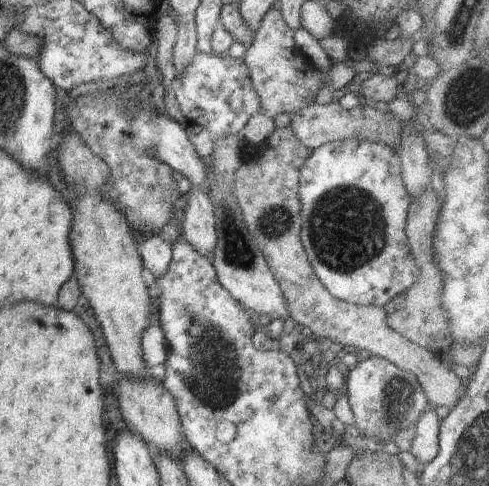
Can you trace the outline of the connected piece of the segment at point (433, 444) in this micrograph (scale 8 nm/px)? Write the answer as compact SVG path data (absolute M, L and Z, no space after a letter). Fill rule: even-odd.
M432 408L414 426L415 437L412 439L409 451L417 462L429 462L437 455L440 425L441 421Z

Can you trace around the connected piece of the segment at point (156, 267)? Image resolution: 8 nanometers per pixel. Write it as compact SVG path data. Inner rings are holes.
M160 235L144 236L136 241L143 268L148 268L156 277L163 275L169 267L172 251L171 244Z

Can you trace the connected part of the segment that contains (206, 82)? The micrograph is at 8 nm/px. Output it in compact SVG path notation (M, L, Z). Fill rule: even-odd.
M198 53L193 63L185 69L185 74L175 79L172 90L186 117L185 131L188 138L204 164L208 164L215 140L240 133L250 117L261 110L261 102L252 86L249 70L240 59Z

